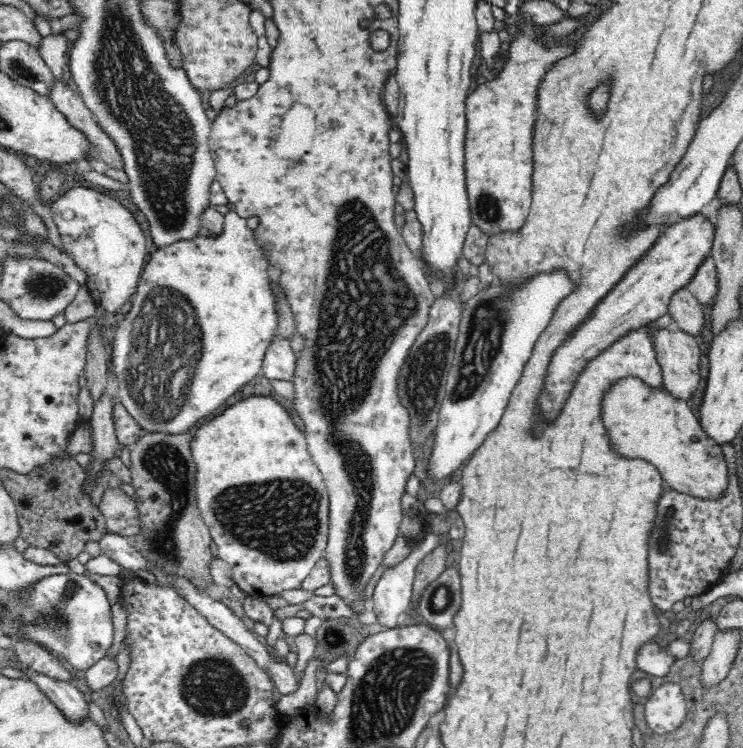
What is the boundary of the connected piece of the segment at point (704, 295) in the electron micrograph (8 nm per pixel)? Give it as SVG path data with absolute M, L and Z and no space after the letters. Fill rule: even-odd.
M712 257L698 268L697 276L691 280L687 290L702 304L715 304L721 290L718 269Z

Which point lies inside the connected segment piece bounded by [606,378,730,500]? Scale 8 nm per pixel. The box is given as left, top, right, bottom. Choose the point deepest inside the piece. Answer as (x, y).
(650, 423)

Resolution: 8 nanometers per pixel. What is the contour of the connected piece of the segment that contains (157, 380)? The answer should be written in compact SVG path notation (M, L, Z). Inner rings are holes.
M234 211L224 215L221 233L211 237L196 235L160 247L151 255L143 268L137 292L131 298L132 308L114 332L110 361L118 380L119 400L142 428L150 433L190 432L194 424L206 418L204 414L215 412L240 386L260 374L265 354L280 336L281 306L279 294L275 292L280 278L276 276L272 280L272 272L266 245L262 245L256 232Z

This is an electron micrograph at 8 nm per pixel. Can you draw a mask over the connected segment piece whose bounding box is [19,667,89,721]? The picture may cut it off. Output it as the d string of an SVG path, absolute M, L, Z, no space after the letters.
M30 667L20 670L28 680L37 684L72 721L77 721L89 714L88 697L85 690L74 682L52 678L42 671Z

